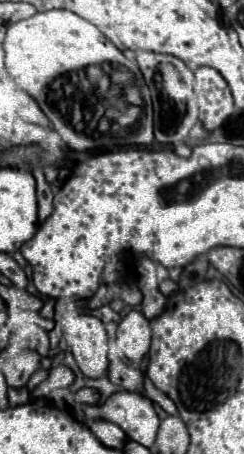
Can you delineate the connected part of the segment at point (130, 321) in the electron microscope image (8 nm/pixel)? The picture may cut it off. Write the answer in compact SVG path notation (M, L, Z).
M130 311L116 331L116 343L130 361L142 361L150 349L150 323L140 311Z

